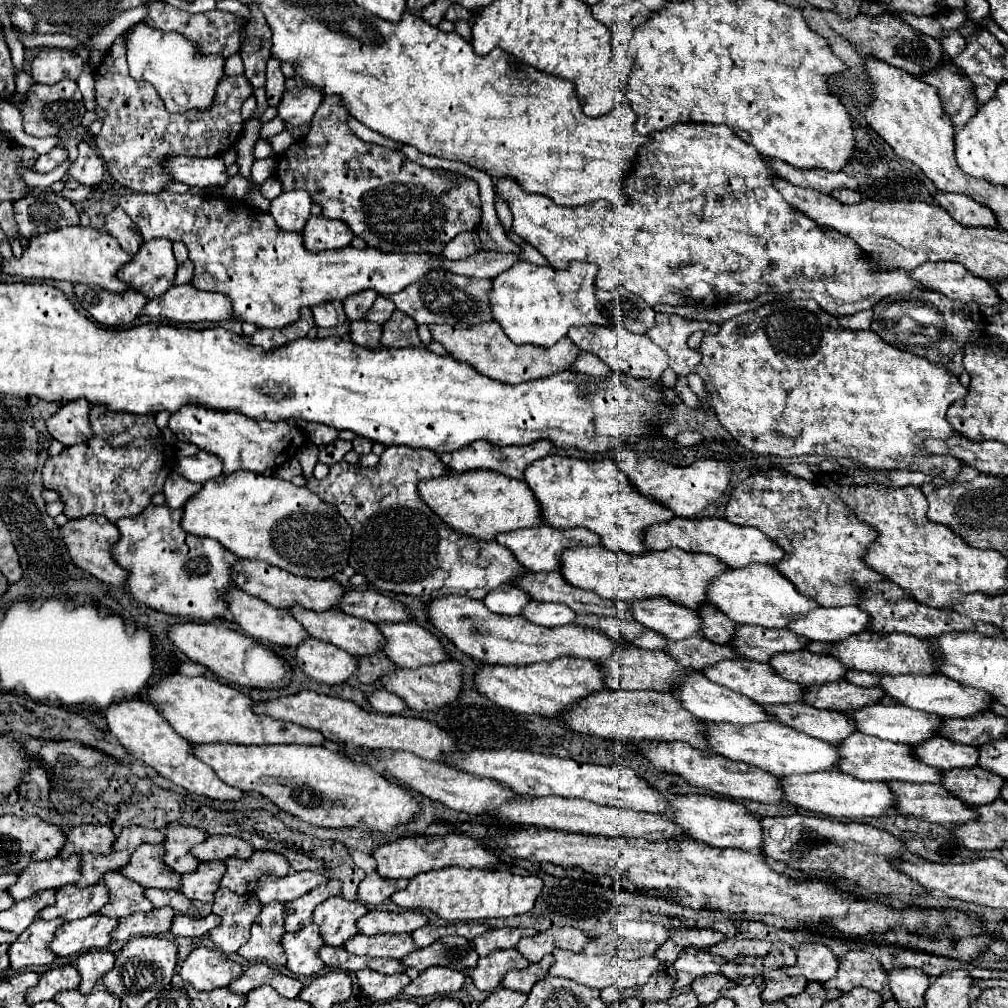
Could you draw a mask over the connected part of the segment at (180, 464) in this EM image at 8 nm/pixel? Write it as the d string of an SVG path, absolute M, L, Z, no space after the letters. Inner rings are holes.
M199 451L193 457L181 457L177 461L177 473L193 483L207 483L221 475L221 461L215 455Z

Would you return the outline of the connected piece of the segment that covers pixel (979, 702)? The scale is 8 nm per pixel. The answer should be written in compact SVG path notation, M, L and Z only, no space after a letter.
M889 675L889 677L881 677L881 687L885 689L885 693L893 699L897 699L901 705L907 705L911 709L921 709L927 713L937 713L941 717L973 717L977 713L983 713L989 709L993 701L993 697L989 697L989 693L981 693L981 689L973 689L967 685L961 685L945 675Z

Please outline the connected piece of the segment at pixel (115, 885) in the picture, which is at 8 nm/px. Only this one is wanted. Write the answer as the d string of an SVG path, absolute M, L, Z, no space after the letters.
M119 871L105 873L105 885L109 887L111 901L99 911L107 917L127 917L137 911L151 911L153 905L145 897L145 887L137 885L135 881L129 881Z

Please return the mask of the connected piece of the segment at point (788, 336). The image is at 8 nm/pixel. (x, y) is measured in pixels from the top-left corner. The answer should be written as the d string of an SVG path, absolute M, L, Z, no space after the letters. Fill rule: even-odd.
M801 299L801 301L777 301L777 303L767 303L755 311L747 311L741 313L737 317L731 317L729 321L725 321L721 325L719 333L705 333L699 353L703 355L701 363L695 367L695 373L705 381L707 389L711 391L711 405L715 407L715 413L721 421L721 425L735 437L737 443L741 443L743 447L747 447L749 451L757 453L757 455L777 455L777 457L797 457L797 455L823 455L823 457L845 457L851 459L867 469L879 469L879 471L891 471L891 469L907 469L907 471L921 471L925 475L931 477L943 477L947 481L955 481L961 473L963 461L957 461L957 457L949 457L949 455L931 455L923 441L929 437L935 439L949 439L957 433L953 433L953 427L947 423L945 413L947 407L965 397L967 389L959 383L959 379L949 373L943 365L931 363L925 357L913 355L909 351L901 351L897 347L891 347L889 343L885 343L879 335L875 335L873 331L851 331L851 329L841 329L837 317L829 315L827 311L823 311L817 301L809 301L809 299Z

